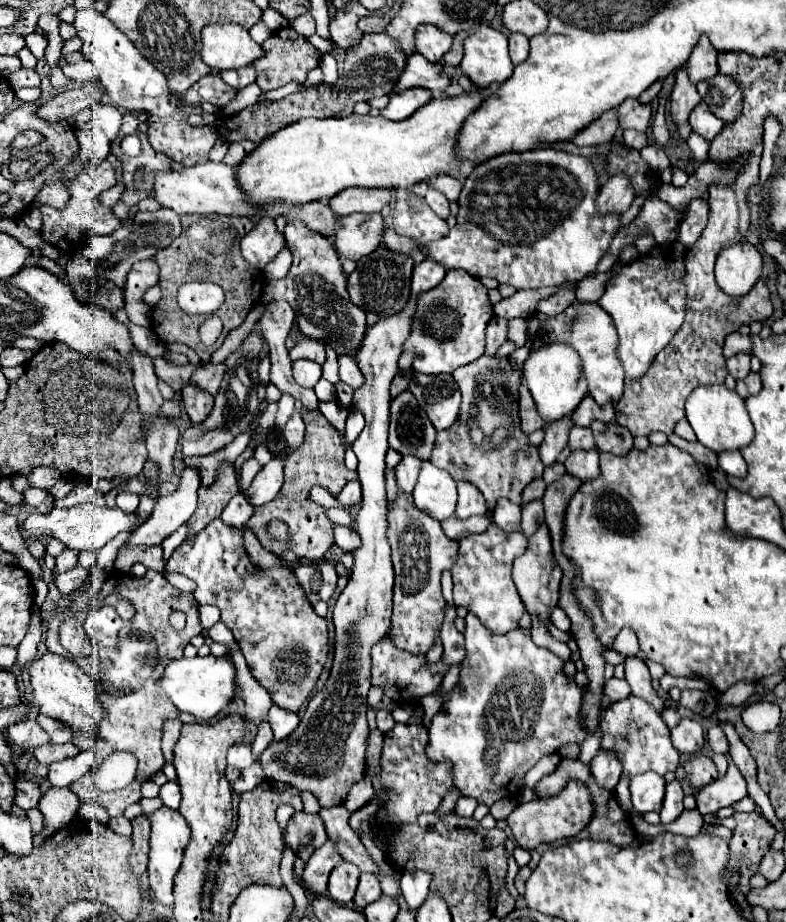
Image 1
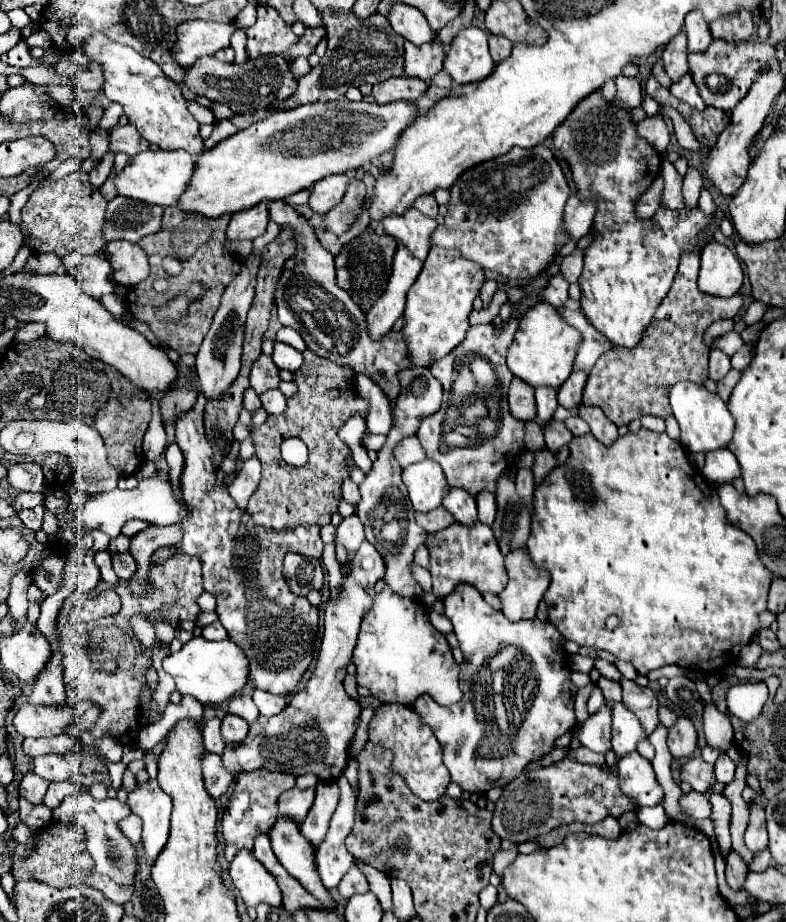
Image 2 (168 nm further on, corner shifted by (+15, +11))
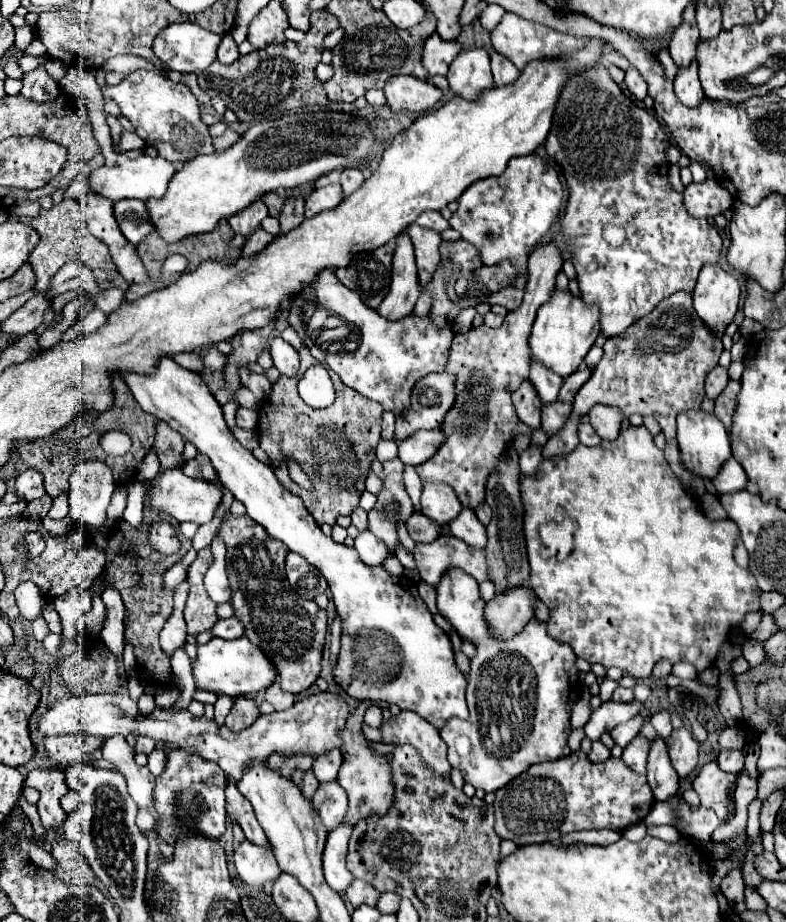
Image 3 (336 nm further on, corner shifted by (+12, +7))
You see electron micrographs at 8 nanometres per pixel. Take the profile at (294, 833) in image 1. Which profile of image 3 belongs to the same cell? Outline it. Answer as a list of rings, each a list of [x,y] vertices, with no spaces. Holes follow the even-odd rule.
[[[311,769],[309,771],[295,771],[293,777],[291,777],[291,781],[303,791],[305,799],[311,799],[315,795],[317,787],[319,787],[319,781],[315,779],[315,775],[313,775]]]

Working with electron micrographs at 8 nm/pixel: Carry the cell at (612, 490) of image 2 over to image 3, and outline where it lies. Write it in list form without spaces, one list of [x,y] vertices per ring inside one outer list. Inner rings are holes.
[[[643,425],[621,431],[621,435],[615,441],[601,441],[597,447],[577,445],[575,451],[571,451],[567,457],[553,457],[553,459],[543,461],[539,465],[537,475],[533,477],[523,475],[521,493],[523,493],[523,505],[525,505],[523,529],[525,529],[529,565],[531,565],[531,589],[537,593],[539,599],[543,599],[543,603],[551,611],[551,617],[547,621],[547,633],[555,637],[557,641],[563,641],[563,643],[567,641],[573,647],[575,655],[583,657],[589,663],[603,663],[605,667],[619,667],[637,679],[645,679],[651,675],[655,663],[661,659],[671,659],[673,663],[683,661],[681,659],[683,647],[679,643],[681,631],[697,629],[695,633],[699,637],[699,643],[697,643],[699,659],[695,659],[695,653],[689,653],[689,661],[695,663],[697,671],[703,671],[715,665],[719,649],[723,647],[725,639],[729,637],[729,629],[739,625],[749,611],[761,609],[761,603],[759,603],[761,589],[757,587],[755,577],[749,573],[749,569],[739,567],[733,557],[733,549],[739,539],[739,527],[731,519],[711,521],[705,517],[705,513],[699,509],[697,499],[683,489],[683,483],[671,471],[663,449],[659,449],[653,443],[653,435]]]

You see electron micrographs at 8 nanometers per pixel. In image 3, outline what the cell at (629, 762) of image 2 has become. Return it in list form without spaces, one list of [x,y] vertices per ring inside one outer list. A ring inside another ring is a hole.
[[[635,737],[635,741],[627,745],[621,757],[627,767],[631,767],[635,773],[641,773],[641,775],[647,773],[647,745],[649,745],[649,739]]]

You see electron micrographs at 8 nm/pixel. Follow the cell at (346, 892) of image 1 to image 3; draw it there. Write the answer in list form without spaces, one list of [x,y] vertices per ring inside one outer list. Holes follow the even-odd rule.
[[[341,823],[337,829],[333,829],[327,837],[325,851],[323,851],[323,873],[331,889],[337,893],[343,893],[347,885],[353,881],[351,871],[345,865],[347,857],[347,843],[353,833],[353,825]]]

